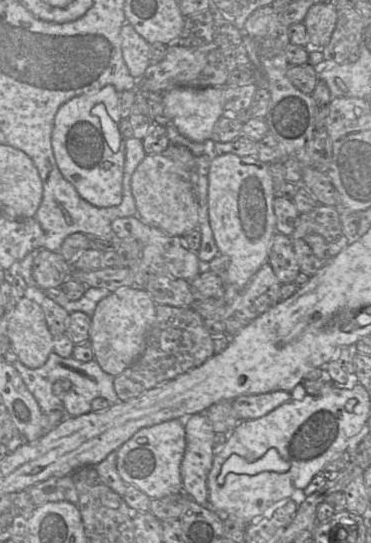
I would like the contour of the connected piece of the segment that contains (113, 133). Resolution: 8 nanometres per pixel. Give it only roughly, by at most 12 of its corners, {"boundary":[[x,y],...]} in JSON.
{"boundary":[[107,85],[58,109],[52,149],[90,204],[122,202],[126,138]]}

